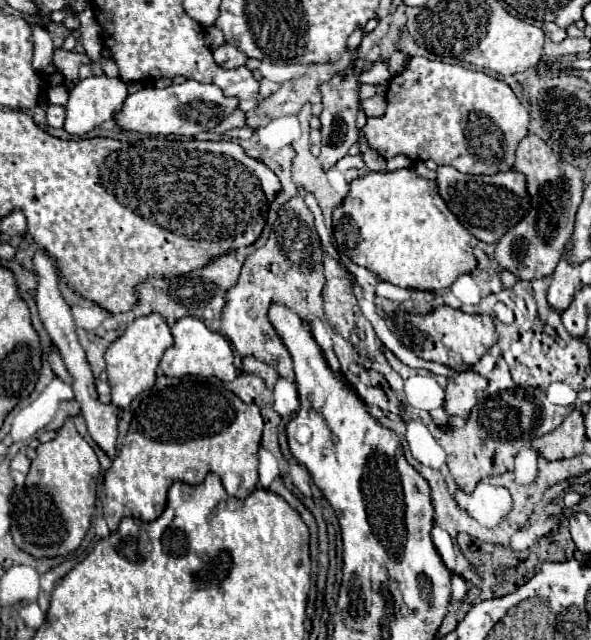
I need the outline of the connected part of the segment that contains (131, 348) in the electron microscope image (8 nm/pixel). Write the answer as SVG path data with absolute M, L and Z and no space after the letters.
M160 315L138 317L106 351L106 373L112 387L112 403L120 409L128 409L132 399L142 391L154 387L156 369L164 351L172 345L172 333L168 323Z

